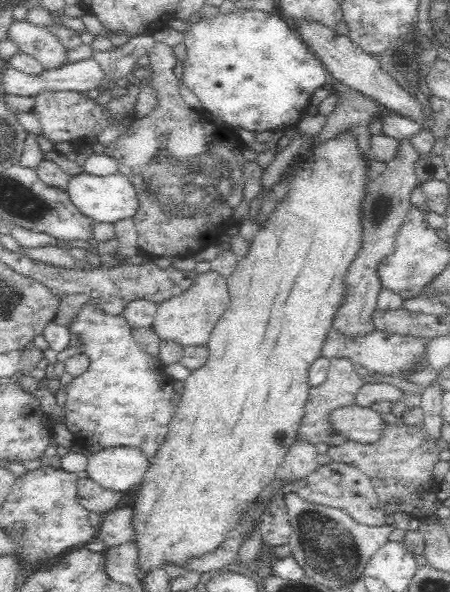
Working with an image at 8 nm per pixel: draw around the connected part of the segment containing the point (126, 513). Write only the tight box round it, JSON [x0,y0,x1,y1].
[97,507,137,549]

